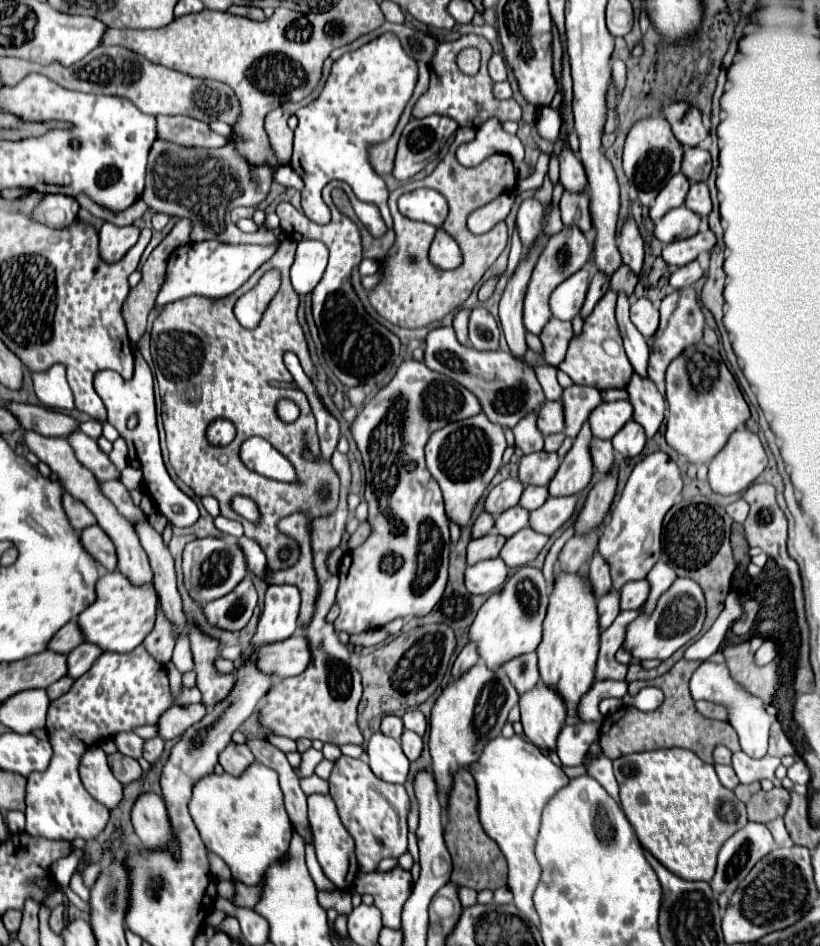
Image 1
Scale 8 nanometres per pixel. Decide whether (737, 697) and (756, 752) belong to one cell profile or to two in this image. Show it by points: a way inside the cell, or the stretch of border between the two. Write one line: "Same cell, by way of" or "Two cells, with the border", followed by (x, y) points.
Same cell, by way of (757, 752)

